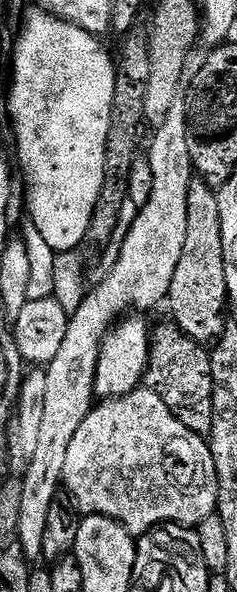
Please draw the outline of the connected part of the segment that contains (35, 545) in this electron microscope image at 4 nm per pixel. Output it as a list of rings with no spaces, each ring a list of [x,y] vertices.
[[[185,105],[173,106],[168,112],[168,120],[153,131],[148,142],[148,157],[152,164],[152,196],[148,196],[148,204],[140,207],[106,279],[91,294],[89,291],[80,308],[69,315],[60,352],[45,367],[44,417],[36,452],[25,463],[26,474],[21,475],[20,520],[16,531],[16,542],[30,560],[42,558],[48,508],[52,508],[54,499],[60,494],[64,459],[80,424],[84,424],[95,403],[98,356],[102,343],[111,333],[110,325],[129,310],[150,310],[161,302],[163,305],[170,297],[172,275],[176,273],[176,264],[180,264],[184,235],[188,233],[188,188],[196,177],[188,152]]]

